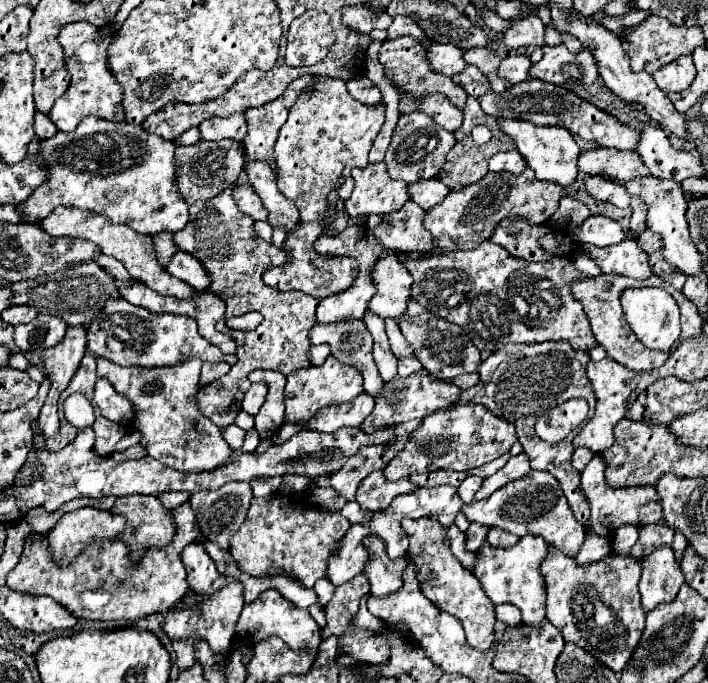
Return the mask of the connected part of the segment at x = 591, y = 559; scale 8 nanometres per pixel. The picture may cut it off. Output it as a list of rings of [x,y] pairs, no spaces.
[[[585,537],[583,547],[577,553],[577,565],[589,565],[589,563],[599,563],[611,553],[609,539],[605,537]]]

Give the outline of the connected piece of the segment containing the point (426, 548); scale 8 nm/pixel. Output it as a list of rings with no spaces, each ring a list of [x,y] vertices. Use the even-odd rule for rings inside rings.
[[[425,517],[419,519],[403,519],[403,531],[409,537],[409,557],[415,565],[415,575],[421,585],[421,591],[437,609],[451,613],[457,617],[465,629],[467,643],[475,649],[489,649],[493,645],[493,625],[495,625],[495,611],[491,599],[485,595],[481,583],[473,573],[469,573],[451,553],[447,529],[439,525],[439,521],[431,521]]]

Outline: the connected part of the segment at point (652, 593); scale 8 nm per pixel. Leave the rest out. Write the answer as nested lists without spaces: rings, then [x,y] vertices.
[[[661,545],[651,553],[651,557],[641,559],[643,575],[639,581],[639,593],[643,609],[653,609],[659,603],[675,599],[675,593],[683,585],[681,565],[669,545]]]

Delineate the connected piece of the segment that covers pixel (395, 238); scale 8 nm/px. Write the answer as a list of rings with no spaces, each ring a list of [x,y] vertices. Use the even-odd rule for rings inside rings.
[[[407,201],[391,215],[369,215],[367,227],[375,239],[395,253],[429,253],[435,247],[433,235],[423,227],[425,211]]]

